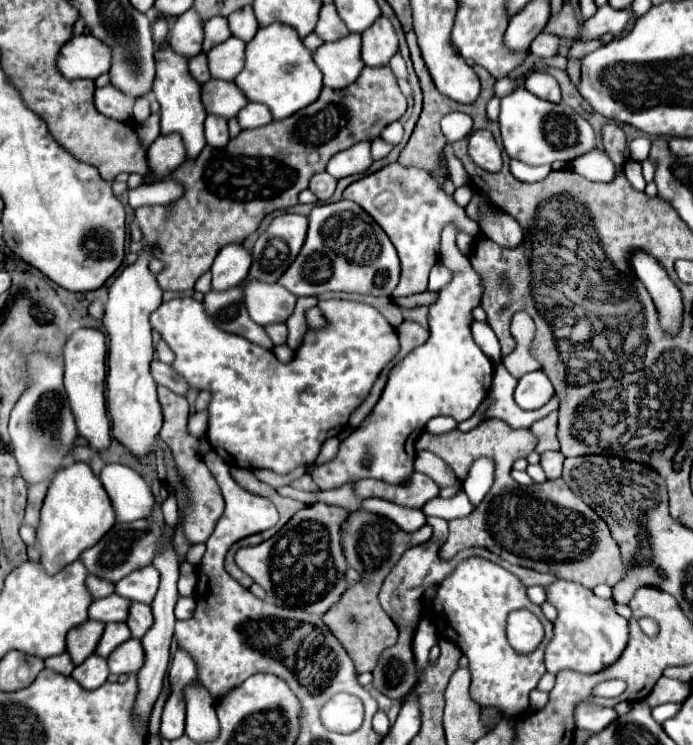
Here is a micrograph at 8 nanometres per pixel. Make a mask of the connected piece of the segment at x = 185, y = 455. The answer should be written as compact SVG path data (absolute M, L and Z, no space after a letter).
M157 387L159 391L159 401L161 401L161 407L163 407L163 429L161 429L161 439L171 447L173 455L175 455L175 463L183 475L183 481L189 489L189 499L191 499L191 505L189 509L185 511L185 523L183 523L183 529L185 529L185 535L191 543L205 543L207 537L213 533L213 527L217 523L217 519L221 517L223 513L223 495L219 491L219 485L217 481L213 479L213 475L209 473L207 465L203 463L203 457L199 453L199 439L189 435L187 431L187 419L189 419L189 405L187 405L187 399L173 393L171 389L165 389L165 387Z

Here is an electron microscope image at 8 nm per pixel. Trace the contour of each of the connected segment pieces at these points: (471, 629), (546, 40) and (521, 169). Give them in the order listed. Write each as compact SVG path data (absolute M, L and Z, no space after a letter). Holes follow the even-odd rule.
M469 557L469 559L461 561L451 571L451 575L447 575L439 583L439 589L437 589L437 593L435 593L433 601L431 601L431 615L429 617L433 619L433 625L435 625L437 633L439 633L439 637L445 639L445 641L453 641L453 645L457 645L463 651L463 655L467 655L469 671L471 671L471 677L473 677L473 681L471 681L471 697L481 707L499 707L507 717L517 717L517 715L521 715L521 713L525 713L529 709L529 693L537 687L539 677L545 673L543 653L545 653L547 643L553 637L553 625L543 615L541 607L533 605L529 601L527 587L511 571L507 571L501 565L497 565L493 561L487 561L483 557ZM515 609L533 611L541 619L541 623L545 625L545 639L541 641L541 645L533 653L521 655L507 641L505 623L507 623L507 615L511 611L515 611Z
M539 33L535 37L535 41L531 43L529 51L537 57L553 57L559 53L559 37L555 35L547 35L547 33Z
M517 159L511 161L511 173L515 179L525 181L525 183L535 183L547 177L547 173L551 171L551 165L543 165L543 167L529 167Z

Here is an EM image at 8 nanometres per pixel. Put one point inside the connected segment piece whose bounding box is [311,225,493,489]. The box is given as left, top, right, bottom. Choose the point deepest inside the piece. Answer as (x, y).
(449, 375)

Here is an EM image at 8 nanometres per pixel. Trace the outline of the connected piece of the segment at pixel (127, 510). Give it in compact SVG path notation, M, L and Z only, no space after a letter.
M111 463L103 467L99 477L115 505L117 523L145 519L149 513L153 513L157 497L151 485L137 471L119 463Z

